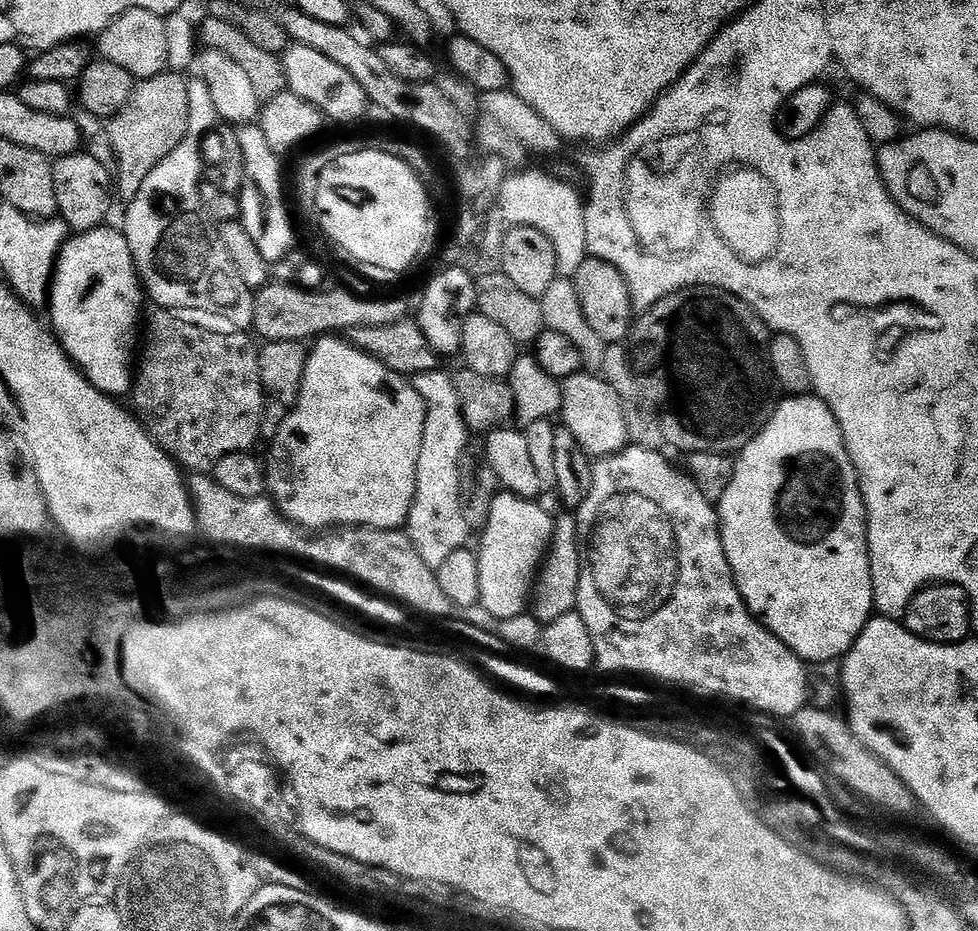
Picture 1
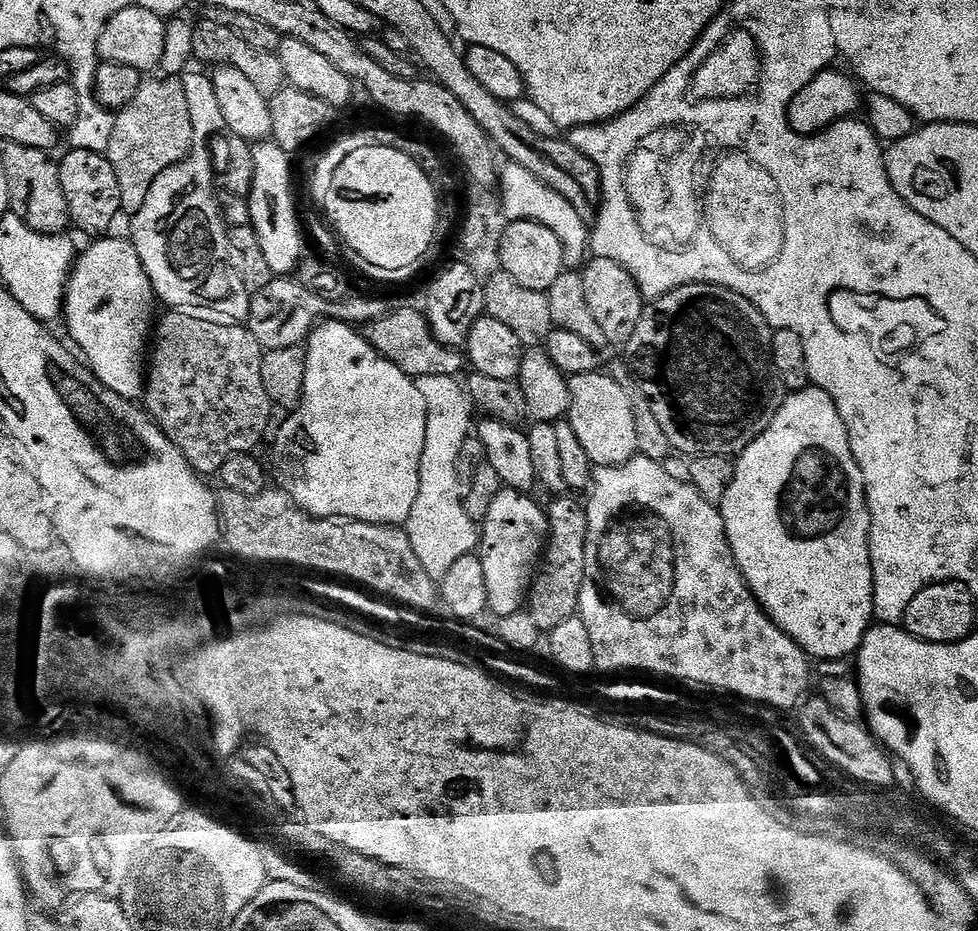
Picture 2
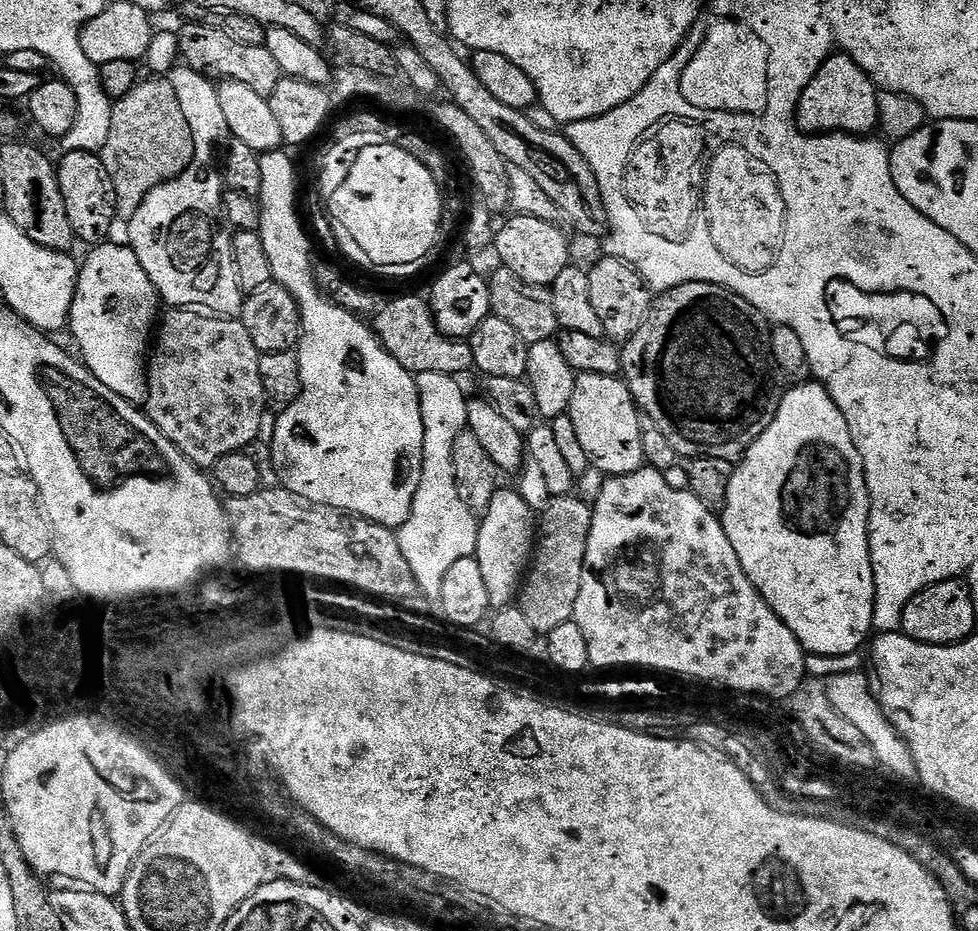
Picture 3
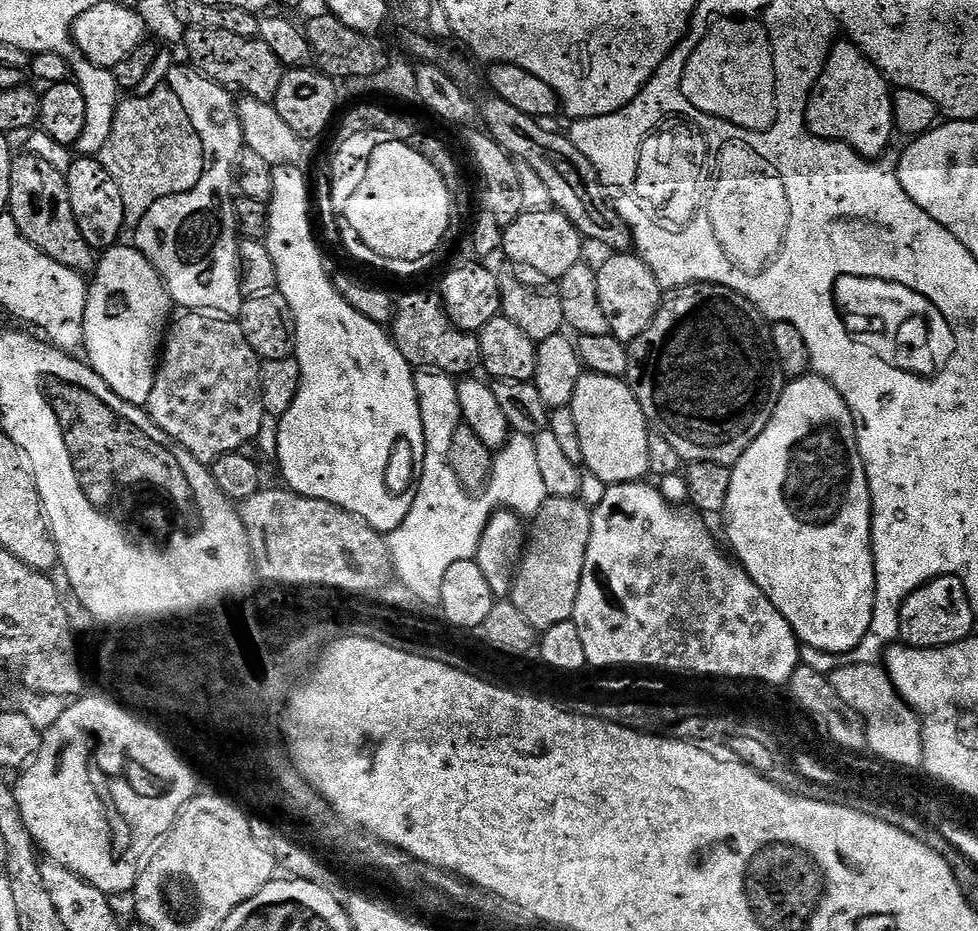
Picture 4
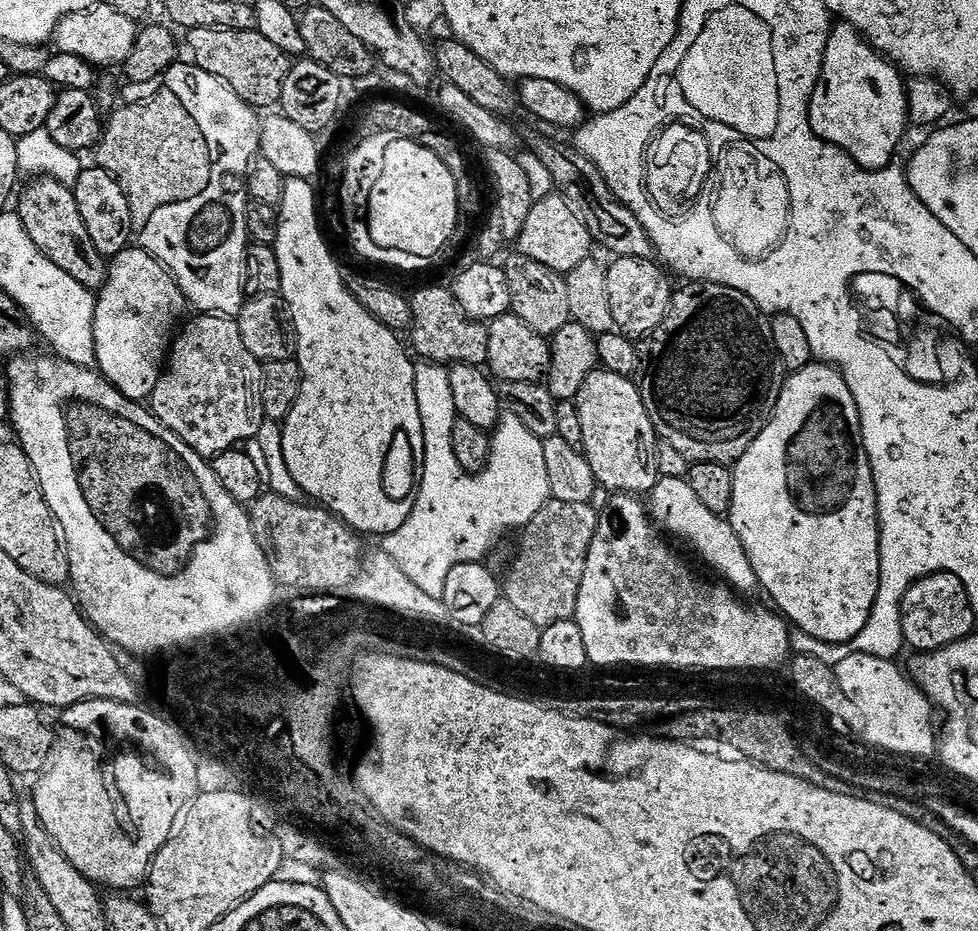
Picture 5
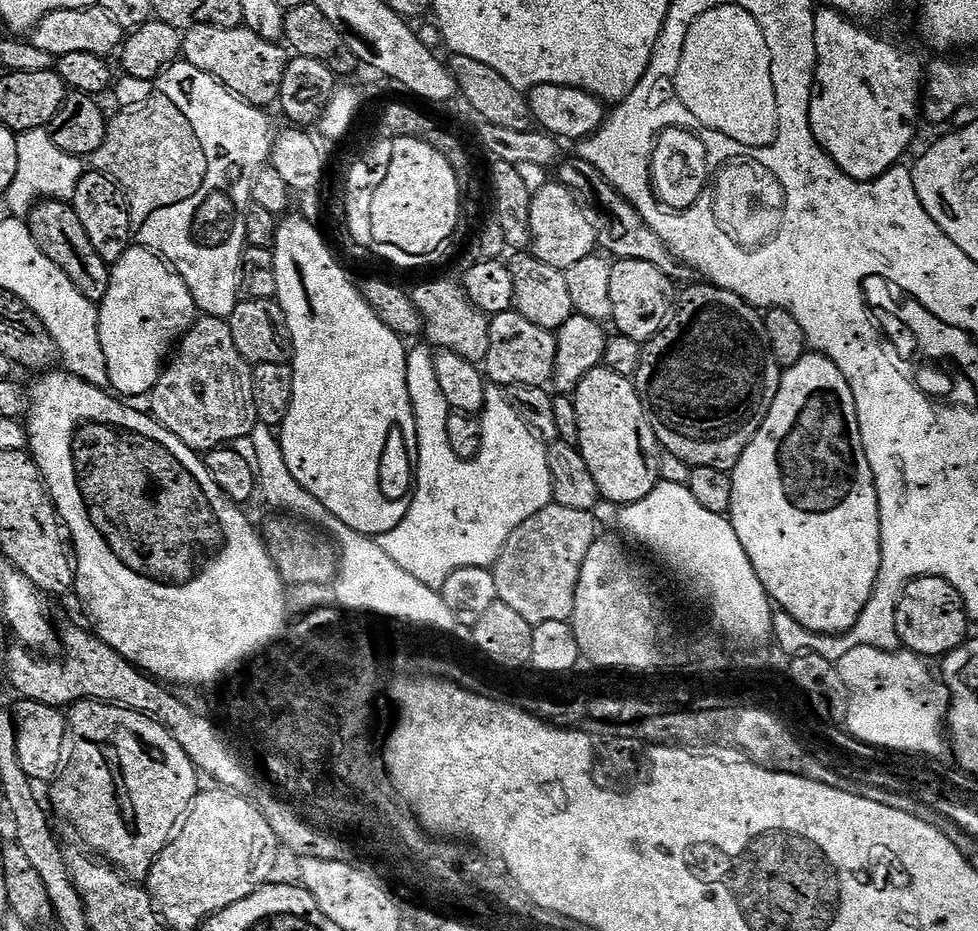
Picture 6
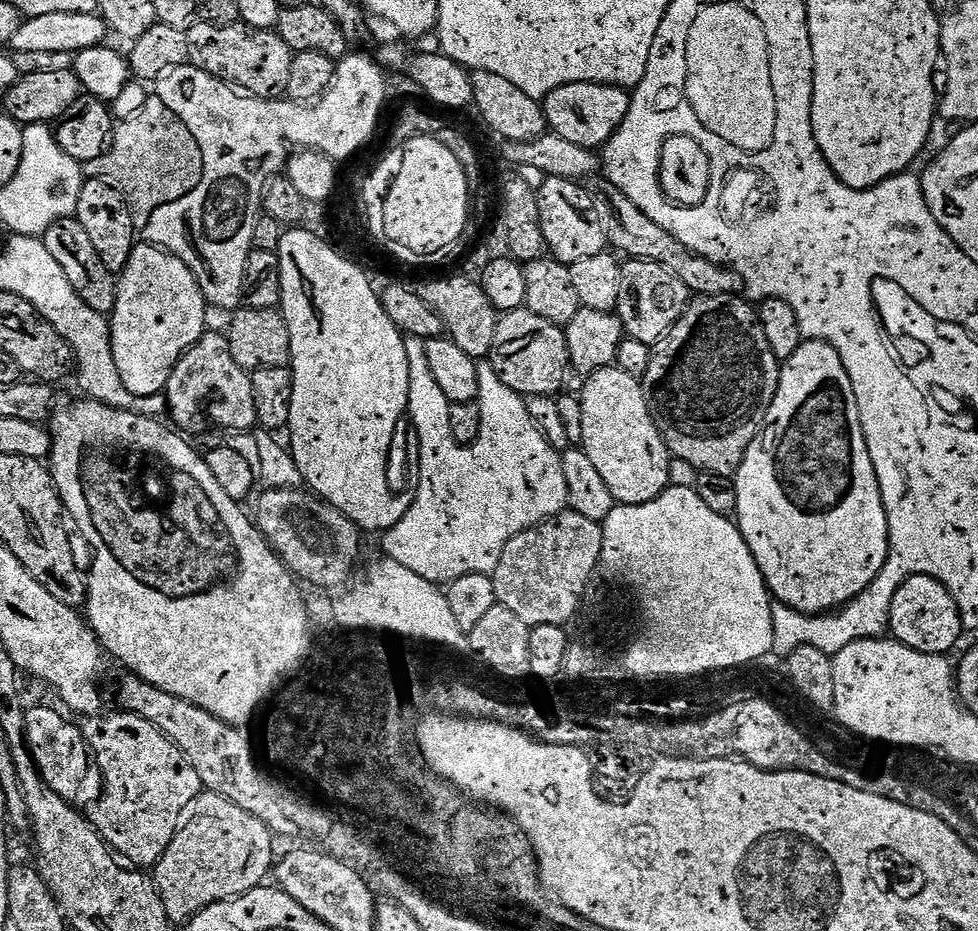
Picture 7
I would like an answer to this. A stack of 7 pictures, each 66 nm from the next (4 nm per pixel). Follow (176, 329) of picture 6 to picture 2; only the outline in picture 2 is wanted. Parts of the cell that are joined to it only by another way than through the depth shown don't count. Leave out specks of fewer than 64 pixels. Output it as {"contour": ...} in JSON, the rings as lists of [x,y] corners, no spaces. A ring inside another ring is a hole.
{"contour":[[[93,239],[89,243],[92,245],[77,255],[68,278],[68,287],[64,289],[62,316],[63,319],[68,319],[68,332],[72,335],[73,342],[80,347],[79,355],[102,382],[102,386],[114,390],[114,394],[124,400],[136,402],[143,397],[146,387],[146,353],[150,348],[150,333],[154,328],[152,311],[155,310],[156,304],[158,305],[158,297],[138,258],[135,246],[127,239],[108,239]]]}

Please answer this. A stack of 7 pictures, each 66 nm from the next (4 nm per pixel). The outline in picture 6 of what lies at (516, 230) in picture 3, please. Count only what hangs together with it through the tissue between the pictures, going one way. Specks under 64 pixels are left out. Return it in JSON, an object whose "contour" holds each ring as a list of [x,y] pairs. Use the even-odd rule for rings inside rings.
{"contour":[[[550,182],[542,190],[533,192],[530,206],[530,230],[532,231],[531,255],[546,262],[546,266],[566,270],[582,258],[597,251],[596,231],[585,205],[575,200],[573,189],[559,182]]]}

